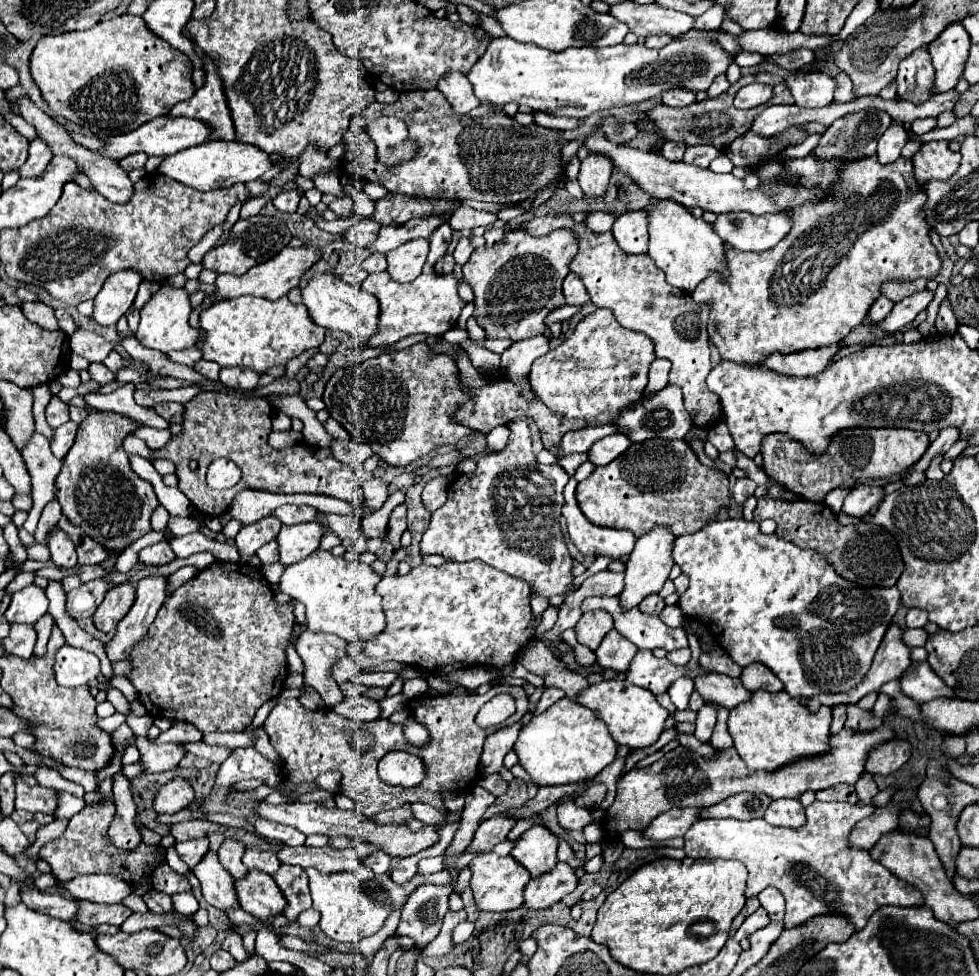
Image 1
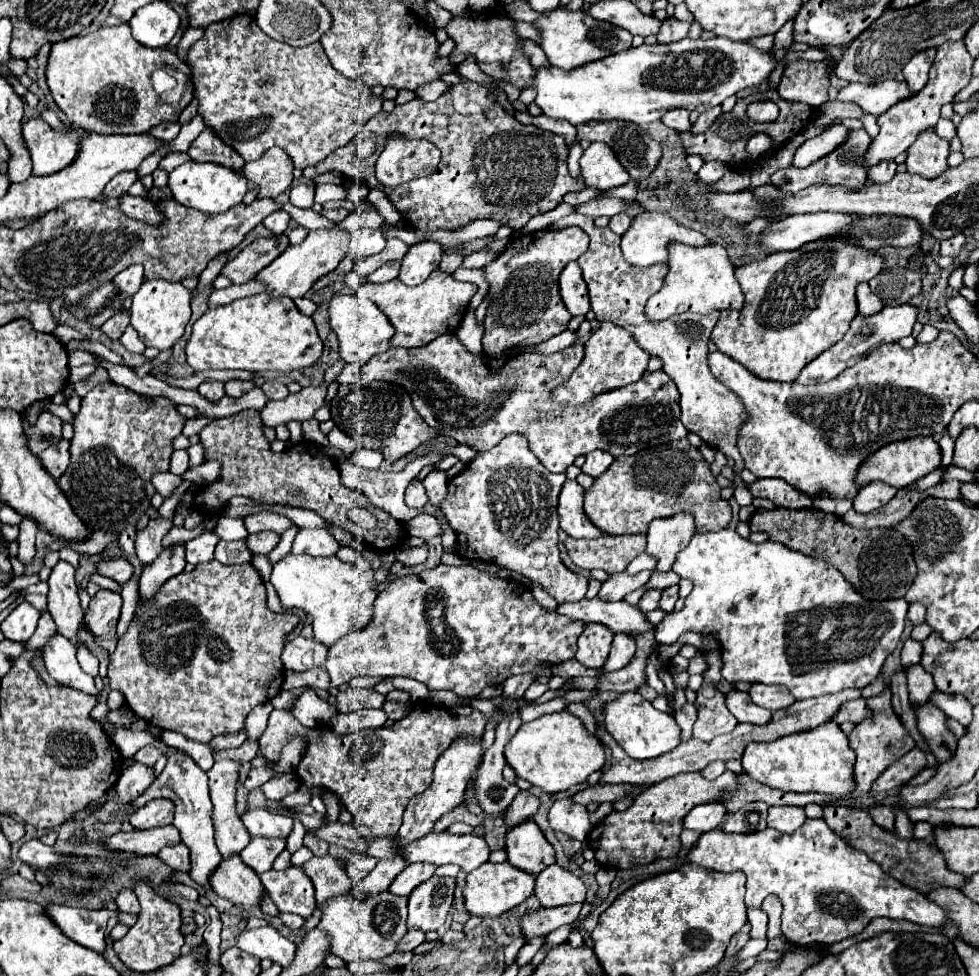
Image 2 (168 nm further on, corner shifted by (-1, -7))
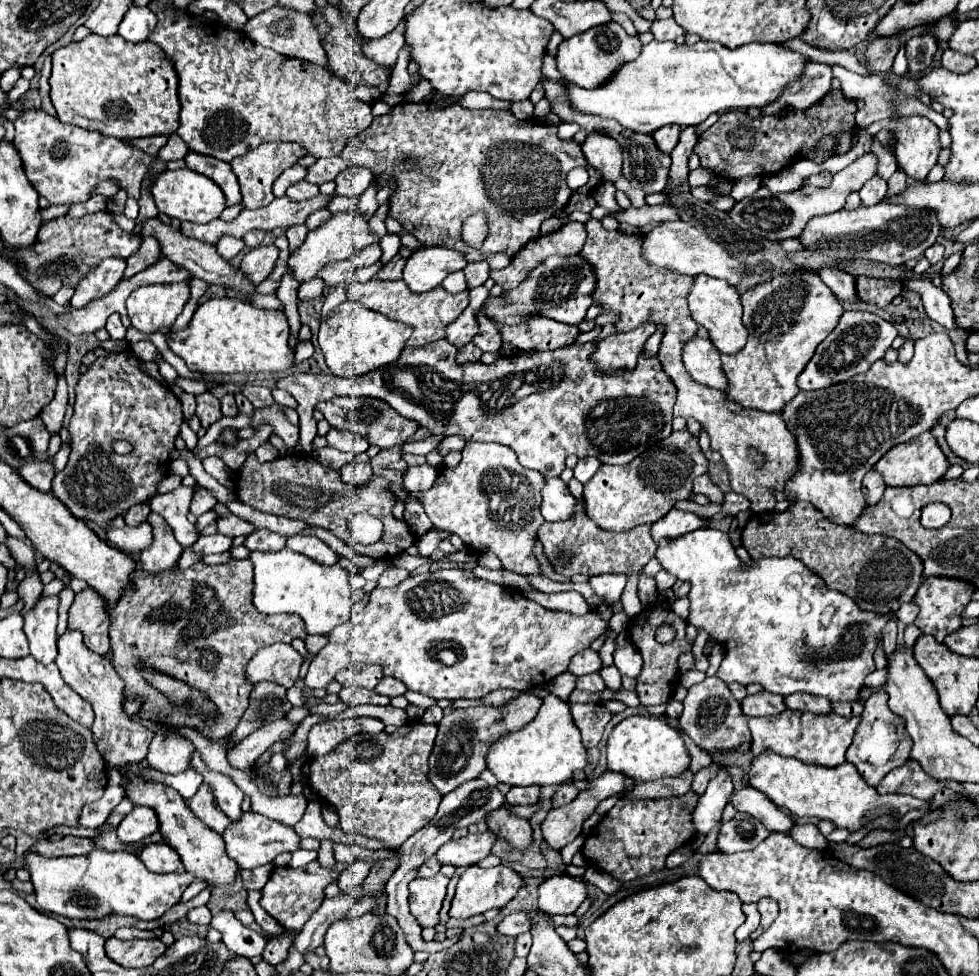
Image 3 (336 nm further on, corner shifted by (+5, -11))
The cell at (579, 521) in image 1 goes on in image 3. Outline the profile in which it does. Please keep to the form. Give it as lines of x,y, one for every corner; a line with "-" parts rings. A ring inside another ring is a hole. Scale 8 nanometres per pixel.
548,478
542,488
542,506
540,512
546,522
562,522
574,516
578,498
574,498
568,486
560,478

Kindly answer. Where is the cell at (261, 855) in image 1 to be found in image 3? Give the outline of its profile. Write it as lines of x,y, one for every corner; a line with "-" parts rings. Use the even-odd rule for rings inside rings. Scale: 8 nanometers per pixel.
246,812
240,822
230,824
226,828
226,832
222,834
224,842
226,842
226,852
228,856
240,866
240,868
258,868
258,866
266,866
270,862
274,862
274,858
282,852
294,852
300,848
300,836
294,832
292,826
286,826
282,822
276,822
268,816
256,814
256,812

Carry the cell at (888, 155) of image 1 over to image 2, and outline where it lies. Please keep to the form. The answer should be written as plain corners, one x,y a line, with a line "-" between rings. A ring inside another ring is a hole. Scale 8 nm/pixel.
890,160
890,162
878,164
876,168
870,168
868,170
868,180
874,182
874,184
886,184
894,178
894,174
896,174
896,164

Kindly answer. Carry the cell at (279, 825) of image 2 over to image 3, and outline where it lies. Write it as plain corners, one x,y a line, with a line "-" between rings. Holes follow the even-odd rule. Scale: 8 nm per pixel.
194,752
194,760
190,764
190,768
196,768
202,776
204,776
204,782
210,784
210,788
214,790
214,796
218,800
218,806
222,808
222,812
234,822
234,820
240,820
242,818
242,798
240,798
240,788
232,782
230,776
224,776
224,774
218,774
218,772
208,772
204,762
200,760
200,754

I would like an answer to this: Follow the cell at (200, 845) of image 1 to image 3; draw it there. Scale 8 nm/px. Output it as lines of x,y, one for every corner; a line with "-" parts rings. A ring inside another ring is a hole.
166,842
146,846
140,852
140,858
148,870
158,872
158,874
168,874
168,872
182,874
184,872
184,864
182,864
178,852
172,846
168,846

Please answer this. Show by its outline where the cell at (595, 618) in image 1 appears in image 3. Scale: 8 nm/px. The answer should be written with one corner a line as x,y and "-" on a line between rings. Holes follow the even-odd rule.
584,648
582,652
578,652
572,660
568,670
576,670
574,676
584,676
584,674
592,674
592,672
600,672
602,668
602,660
600,654
594,652
592,648

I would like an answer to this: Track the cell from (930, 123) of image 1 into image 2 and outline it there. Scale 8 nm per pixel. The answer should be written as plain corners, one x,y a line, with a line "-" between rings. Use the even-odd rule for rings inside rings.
940,118
938,124
936,124
936,134
946,138
946,140
952,140
956,136
956,126
952,124
952,120
946,120
946,118

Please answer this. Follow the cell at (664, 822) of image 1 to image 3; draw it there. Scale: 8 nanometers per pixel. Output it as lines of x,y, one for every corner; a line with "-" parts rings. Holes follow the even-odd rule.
720,766
718,776
710,780
706,792
700,796
700,800
692,812
694,828
698,834
708,834
716,824
720,824
724,806
728,804
732,790
734,788
732,788
730,776
728,776
726,768

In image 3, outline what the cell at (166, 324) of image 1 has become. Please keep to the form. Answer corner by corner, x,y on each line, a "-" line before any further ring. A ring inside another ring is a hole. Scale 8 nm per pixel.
154,284
134,290
126,302
132,326
144,334
170,328
188,300
188,284

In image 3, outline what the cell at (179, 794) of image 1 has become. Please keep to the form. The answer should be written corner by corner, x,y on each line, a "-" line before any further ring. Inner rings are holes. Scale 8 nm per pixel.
136,806
118,826
116,834
122,842
138,842
154,832
158,832
156,812
146,806

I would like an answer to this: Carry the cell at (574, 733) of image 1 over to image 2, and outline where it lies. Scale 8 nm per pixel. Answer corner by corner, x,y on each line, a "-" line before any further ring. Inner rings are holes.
564,710
564,712
544,714
528,724
522,724
518,732
512,736
512,740
506,744
504,758
518,778
528,780
530,784
550,794
556,794
586,782
586,778
592,772
602,770
604,746
596,736
588,734
580,718

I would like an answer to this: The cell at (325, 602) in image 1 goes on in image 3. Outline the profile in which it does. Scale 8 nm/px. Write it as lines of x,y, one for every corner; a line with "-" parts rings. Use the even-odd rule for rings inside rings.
290,548
278,552
252,552
254,564
254,606
262,614
298,614
308,634
328,636
338,624
350,620
352,588
350,574
340,564
322,566

